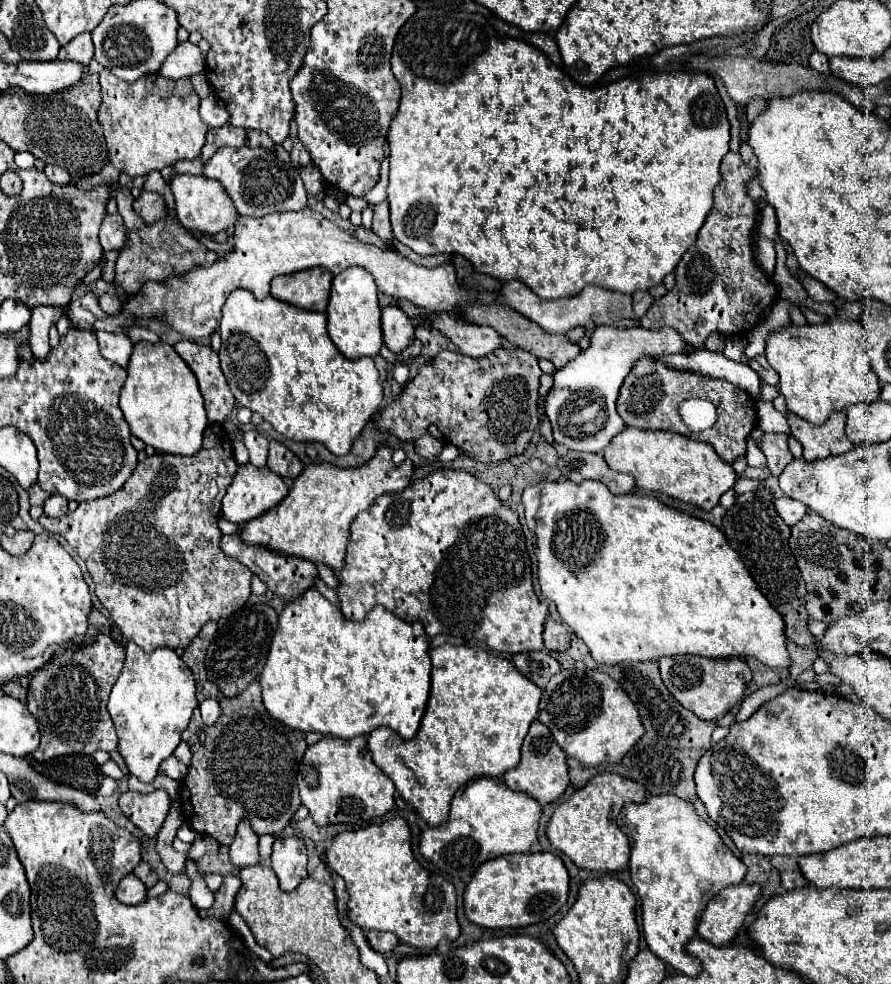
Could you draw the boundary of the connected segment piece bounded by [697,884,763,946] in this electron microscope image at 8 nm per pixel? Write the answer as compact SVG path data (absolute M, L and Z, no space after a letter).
M737 884L721 890L703 910L697 926L699 936L711 944L727 946L761 898L761 892L759 884Z

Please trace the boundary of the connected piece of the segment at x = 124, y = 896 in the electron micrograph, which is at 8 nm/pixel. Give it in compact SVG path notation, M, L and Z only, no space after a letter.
M129 874L119 882L115 896L121 904L139 904L147 898L147 888L133 874Z

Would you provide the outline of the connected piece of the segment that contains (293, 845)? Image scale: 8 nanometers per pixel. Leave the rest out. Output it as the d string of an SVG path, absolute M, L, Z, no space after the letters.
M297 836L277 838L273 844L271 866L279 878L279 888L285 892L293 892L309 876L305 842Z

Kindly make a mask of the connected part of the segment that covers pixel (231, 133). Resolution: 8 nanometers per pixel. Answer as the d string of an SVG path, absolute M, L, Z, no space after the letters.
M231 124L227 126L221 126L221 128L211 128L207 132L207 138L205 138L205 146L201 150L201 162L205 164L219 148L223 146L233 146L233 148L239 148L245 144L245 130L243 128L235 128Z

